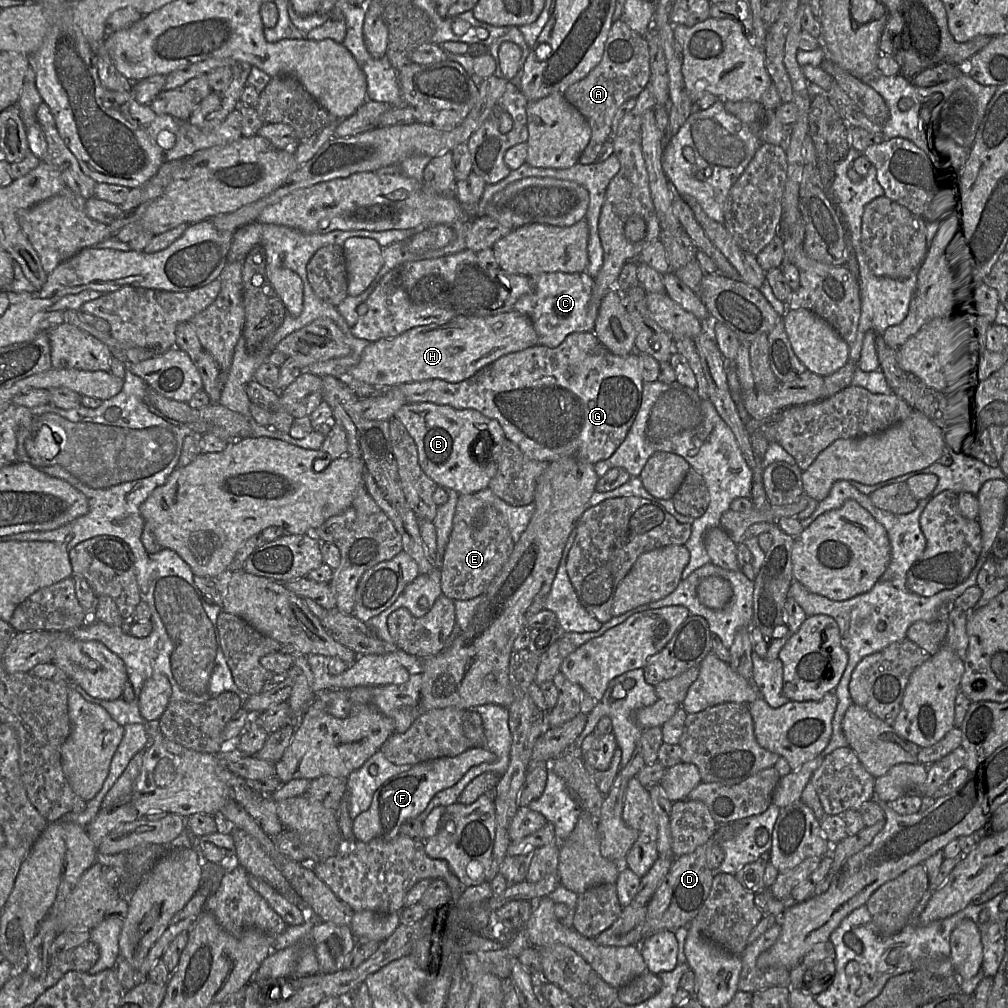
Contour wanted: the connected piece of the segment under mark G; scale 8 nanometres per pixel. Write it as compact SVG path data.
M592 331L574 332L569 334L560 345L554 348L535 345L521 351L504 355L461 382L451 383L441 379L430 379L396 385L394 387L384 389L383 393L389 390L399 390L403 394L406 404L431 402L437 405L448 405L455 409L477 410L484 416L497 420L502 427L506 438L515 443L530 459L541 462L553 462L564 457L573 457L582 462L595 464L598 461L609 458L622 443L639 410L644 381L641 377L638 365L638 354L639 353L637 351L634 351L626 356L615 355L599 342Z

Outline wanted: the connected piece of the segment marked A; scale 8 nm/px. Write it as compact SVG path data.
M621 19L613 21L600 63L582 80L564 91L565 99L587 120L591 138L579 158L581 164L591 164L609 136L612 119L617 109L631 98L636 98L650 79L650 54L645 37L634 32Z

